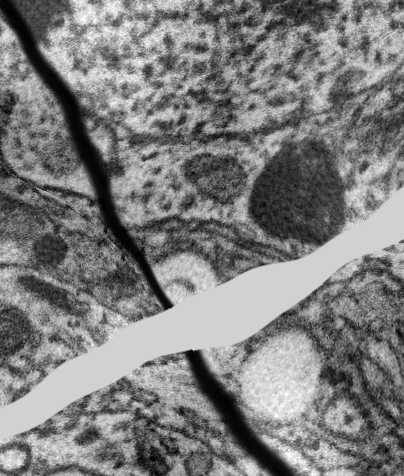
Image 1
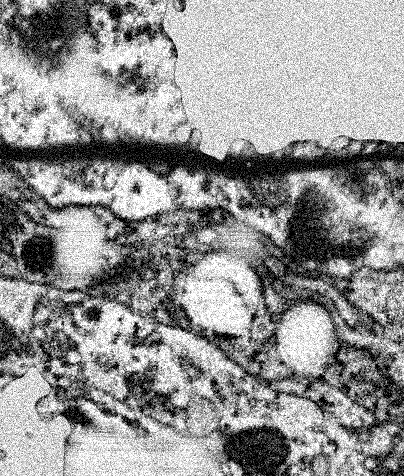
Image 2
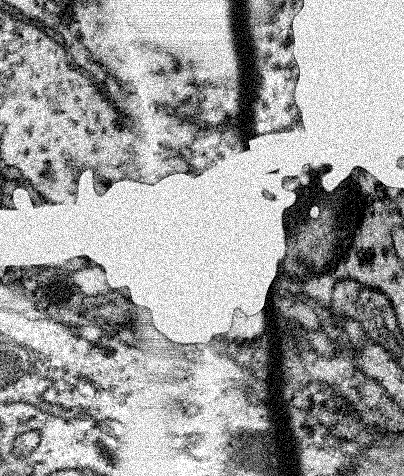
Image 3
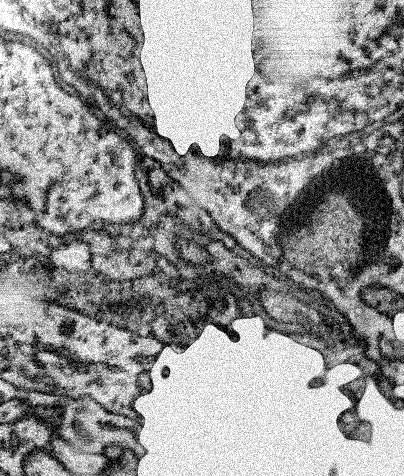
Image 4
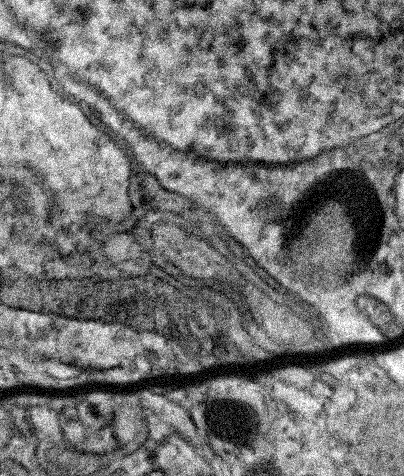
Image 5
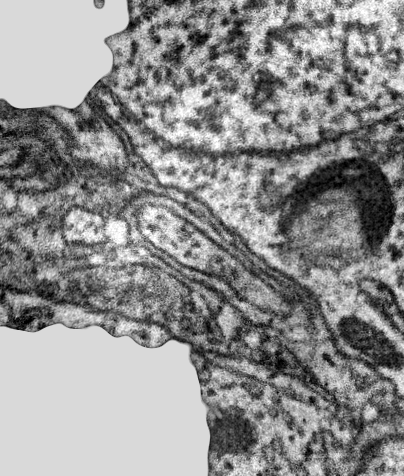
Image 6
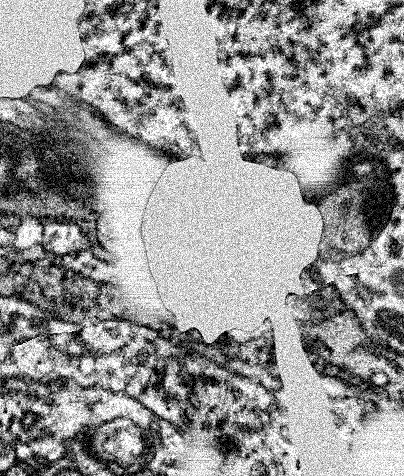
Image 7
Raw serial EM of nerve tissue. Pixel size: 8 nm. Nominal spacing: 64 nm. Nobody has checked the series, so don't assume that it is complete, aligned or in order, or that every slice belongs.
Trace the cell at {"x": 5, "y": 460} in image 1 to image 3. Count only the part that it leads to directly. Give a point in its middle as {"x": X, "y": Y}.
{"x": 26, "y": 444}

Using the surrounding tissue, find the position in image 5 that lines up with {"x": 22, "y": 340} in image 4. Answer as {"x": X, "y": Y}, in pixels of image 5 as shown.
{"x": 32, "y": 358}

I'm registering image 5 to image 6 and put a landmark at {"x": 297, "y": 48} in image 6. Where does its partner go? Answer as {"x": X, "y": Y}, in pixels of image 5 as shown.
{"x": 302, "y": 61}

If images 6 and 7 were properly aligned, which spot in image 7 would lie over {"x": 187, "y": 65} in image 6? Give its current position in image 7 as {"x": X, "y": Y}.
{"x": 161, "y": 73}

